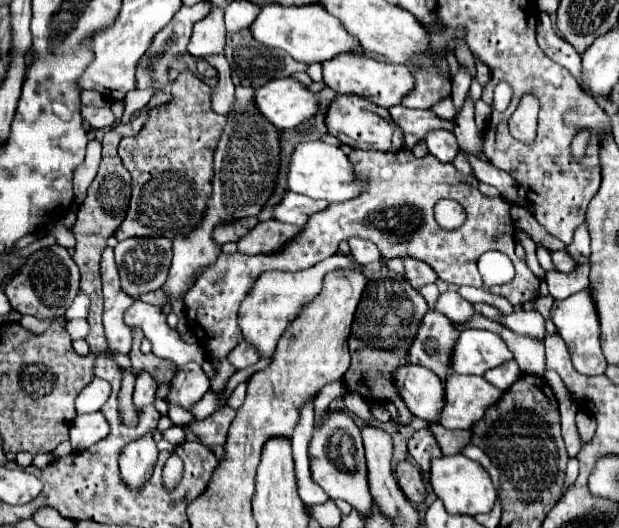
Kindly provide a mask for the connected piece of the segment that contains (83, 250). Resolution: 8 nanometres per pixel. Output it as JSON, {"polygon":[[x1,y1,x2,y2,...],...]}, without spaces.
{"polygon":[[118,124,112,126,104,138,102,138,102,162,100,162,100,170,94,178,94,182,88,188,88,196,84,200,84,204,80,206,76,224,72,228,74,236,76,236,76,246,74,246,74,262,80,268,82,280,80,280,80,294,86,294,90,298,90,312,88,312,88,324,90,324,90,332,86,336,90,350,94,354,102,354,108,348,106,336,104,336,104,326,102,326,102,306,104,306,104,296,102,296,102,282,100,282,100,256,106,248,106,240,110,236,114,236,114,232,120,228,126,210,128,210,128,202,130,202,130,190,132,190,132,182,130,182,130,174,126,172,126,168,120,162,118,156,118,142,122,140,124,134,132,134,134,130,128,124]]}

